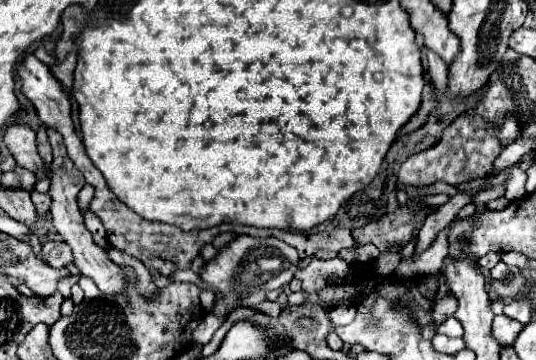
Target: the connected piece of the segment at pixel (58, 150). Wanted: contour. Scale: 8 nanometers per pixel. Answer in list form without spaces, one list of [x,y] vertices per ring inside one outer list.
[[[47,128],[47,136],[49,136],[49,142],[51,142],[51,148],[53,148],[53,162],[51,162],[51,188],[49,188],[49,196],[53,198],[53,204],[51,204],[51,218],[53,218],[53,226],[57,230],[57,234],[71,246],[73,250],[73,258],[75,258],[75,266],[83,272],[83,276],[89,276],[93,278],[93,282],[97,284],[97,288],[103,292],[103,294],[125,294],[127,292],[127,278],[125,278],[125,270],[117,264],[113,264],[105,250],[99,248],[95,242],[93,242],[93,236],[89,234],[89,230],[85,228],[83,224],[83,216],[79,212],[79,206],[77,206],[77,194],[79,190],[85,186],[85,178],[83,174],[73,166],[71,158],[67,156],[67,150],[65,150],[65,144],[63,144],[63,138],[61,134],[57,134],[53,128]]]

